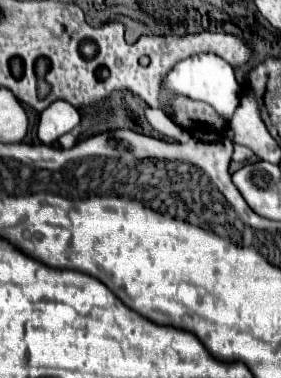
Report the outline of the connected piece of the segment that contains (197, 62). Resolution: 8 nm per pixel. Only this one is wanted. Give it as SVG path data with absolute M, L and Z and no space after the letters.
M195 54L193 58L185 58L181 60L165 78L165 84L163 84L163 92L159 96L161 104L165 104L165 100L169 100L171 96L175 94L185 94L189 98L195 98L195 100L201 100L201 102L207 102L211 104L217 114L225 116L227 120L233 116L233 110L237 108L239 104L239 94L241 94L241 84L235 80L235 74L233 74L233 68L219 56L215 54Z

